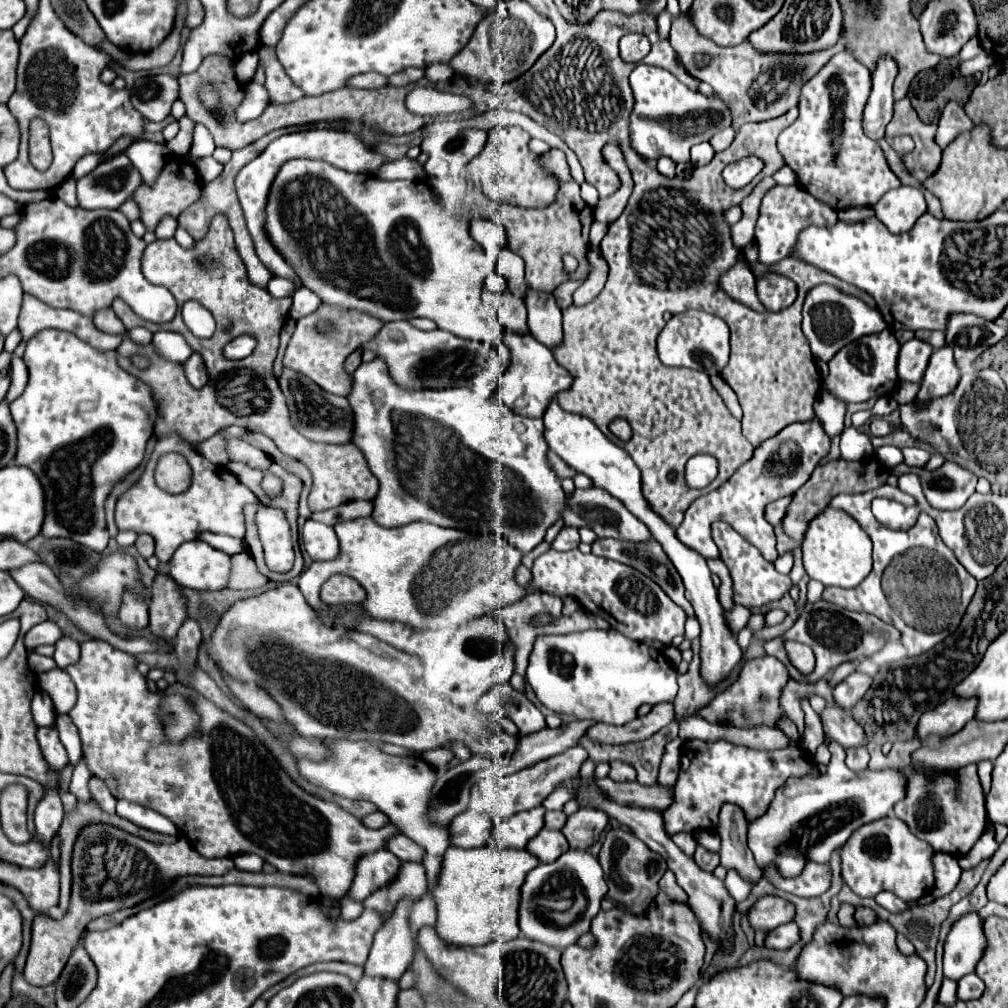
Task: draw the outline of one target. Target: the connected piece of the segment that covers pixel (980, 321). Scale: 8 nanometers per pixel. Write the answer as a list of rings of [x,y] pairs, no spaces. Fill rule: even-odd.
[[[957,314],[949,320],[945,332],[947,346],[955,352],[955,360],[975,362],[987,348],[1007,336],[1007,330],[975,314]]]

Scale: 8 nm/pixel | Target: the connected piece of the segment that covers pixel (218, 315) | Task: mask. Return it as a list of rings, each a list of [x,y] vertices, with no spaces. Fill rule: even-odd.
[[[225,214],[213,216],[209,232],[205,234],[205,238],[197,240],[191,250],[185,250],[183,246],[179,246],[175,238],[155,240],[153,244],[149,244],[143,256],[143,274],[151,284],[165,286],[179,302],[179,308],[187,300],[197,300],[207,310],[211,310],[217,320],[215,334],[203,340],[203,338],[193,336],[187,330],[187,326],[183,324],[181,312],[177,312],[177,316],[167,324],[153,324],[137,316],[133,310],[129,310],[129,306],[123,300],[117,298],[113,302],[113,310],[123,320],[127,330],[135,326],[145,326],[151,332],[157,332],[157,330],[181,332],[185,340],[189,340],[189,346],[203,356],[207,372],[209,372],[209,382],[201,389],[193,388],[185,378],[183,364],[173,364],[161,358],[155,352],[151,342],[135,344],[129,336],[123,340],[123,344],[117,348],[119,366],[125,372],[137,376],[139,380],[149,382],[149,386],[155,392],[155,400],[161,410],[161,416],[155,426],[157,438],[173,432],[181,436],[191,448],[197,448],[199,442],[215,436],[221,428],[237,424],[245,430],[267,434],[282,453],[307,464],[313,478],[311,492],[308,496],[308,505],[312,512],[335,508],[351,500],[373,500],[375,498],[379,490],[379,480],[369,470],[367,460],[359,448],[353,443],[334,444],[309,440],[307,435],[300,435],[290,423],[290,412],[285,396],[273,376],[273,360],[277,356],[279,332],[288,318],[292,297],[274,298],[267,292],[267,289],[249,282],[245,264],[235,248],[233,232],[229,228],[229,220]],[[199,256],[211,256],[215,260],[215,266],[209,270],[199,268],[199,264],[195,262]],[[242,334],[253,334],[257,338],[255,352],[243,360],[225,358],[223,346]],[[133,354],[147,356],[151,360],[151,368],[149,370],[135,368],[131,362]]]

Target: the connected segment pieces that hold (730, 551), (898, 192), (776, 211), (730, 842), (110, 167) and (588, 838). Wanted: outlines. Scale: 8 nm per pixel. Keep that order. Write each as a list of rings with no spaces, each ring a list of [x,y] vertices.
[[[713,522],[711,532],[713,532],[713,540],[715,540],[715,544],[717,544],[719,552],[721,552],[721,560],[727,564],[727,568],[731,572],[733,590],[735,590],[735,596],[733,596],[735,604],[757,608],[757,606],[763,606],[767,602],[779,600],[785,592],[789,592],[789,588],[793,586],[791,578],[779,574],[775,570],[775,566],[771,562],[767,562],[761,556],[761,552],[755,546],[751,546],[743,536],[739,536],[729,524]]]
[[[899,186],[889,190],[875,206],[875,216],[889,228],[893,234],[901,234],[917,222],[919,216],[925,214],[927,204],[923,192],[913,186]]]
[[[775,186],[767,192],[767,196],[761,202],[761,214],[757,220],[755,230],[755,242],[759,244],[759,262],[773,264],[789,256],[793,250],[793,244],[797,240],[797,232],[801,228],[807,228],[809,224],[835,224],[837,212],[829,208],[829,204],[817,200],[813,194],[809,194],[801,186]]]
[[[729,802],[721,806],[719,814],[719,836],[721,836],[721,864],[727,870],[735,870],[743,880],[757,884],[763,876],[755,864],[753,854],[747,846],[747,822],[745,814]]]
[[[125,154],[101,162],[93,172],[77,180],[79,206],[85,210],[109,208],[117,210],[125,200],[133,198],[135,190],[143,184],[139,170],[127,160]]]
[[[581,808],[579,812],[571,814],[565,824],[565,836],[571,848],[587,850],[593,842],[599,840],[599,834],[609,824],[609,816],[599,808]]]

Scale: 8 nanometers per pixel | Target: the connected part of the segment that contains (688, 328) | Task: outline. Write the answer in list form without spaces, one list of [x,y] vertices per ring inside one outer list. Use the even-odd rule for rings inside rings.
[[[699,310],[677,314],[657,336],[657,354],[659,360],[671,368],[691,368],[707,376],[719,374],[729,360],[729,328],[721,318]]]

